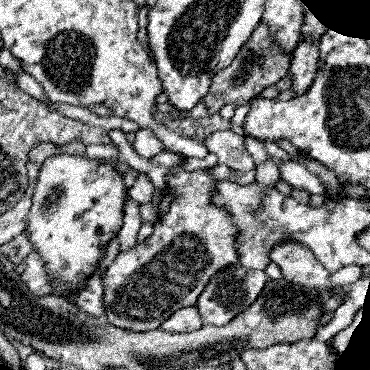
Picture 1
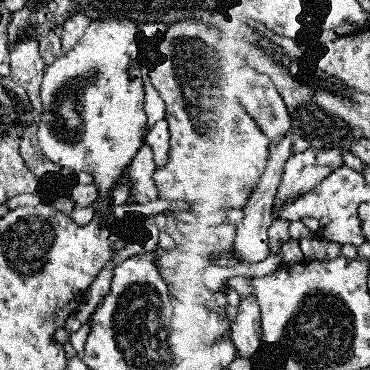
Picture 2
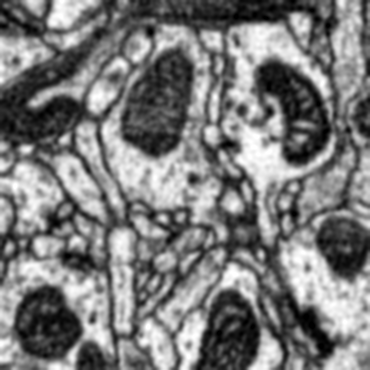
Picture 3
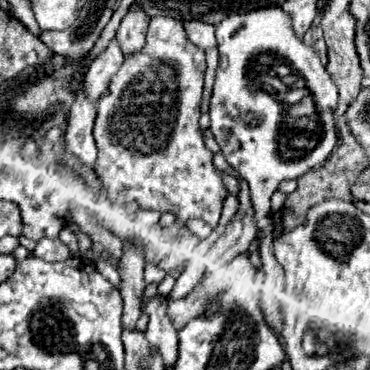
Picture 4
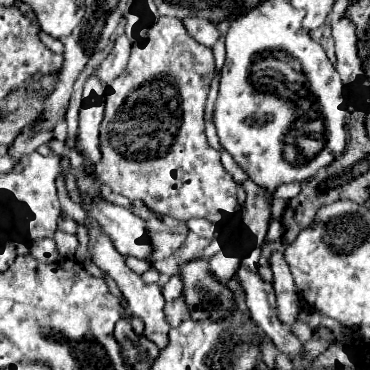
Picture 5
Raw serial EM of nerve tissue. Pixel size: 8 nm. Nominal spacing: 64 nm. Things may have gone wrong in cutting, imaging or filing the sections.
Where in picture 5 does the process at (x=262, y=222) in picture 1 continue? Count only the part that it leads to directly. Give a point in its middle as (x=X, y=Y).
(x=30, y=191)

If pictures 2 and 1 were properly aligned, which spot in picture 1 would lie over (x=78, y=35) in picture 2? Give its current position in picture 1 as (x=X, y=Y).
(x=33, y=277)

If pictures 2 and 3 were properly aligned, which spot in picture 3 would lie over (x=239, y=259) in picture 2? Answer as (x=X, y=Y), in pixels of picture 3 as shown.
(x=129, y=252)

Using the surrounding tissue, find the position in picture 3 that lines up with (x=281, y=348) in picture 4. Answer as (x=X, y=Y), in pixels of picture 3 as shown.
(x=275, y=345)

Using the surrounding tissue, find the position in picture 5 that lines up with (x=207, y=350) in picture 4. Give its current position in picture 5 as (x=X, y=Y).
(x=201, y=347)

